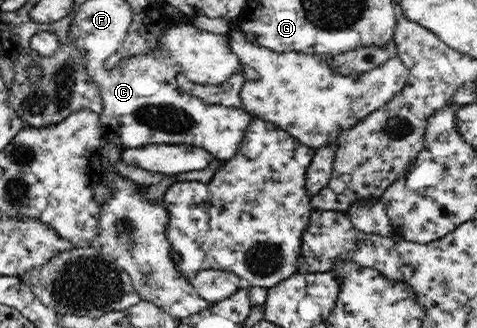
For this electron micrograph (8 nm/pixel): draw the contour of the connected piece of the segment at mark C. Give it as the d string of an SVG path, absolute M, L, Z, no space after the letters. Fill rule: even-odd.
M179 21L170 28L165 28L160 37L162 47L159 50L150 55L127 57L121 60L115 69L101 70L91 77L98 85L103 100L103 110L99 114L102 138L109 139L121 151L149 144L189 145L209 151L220 161L228 161L238 153L253 116L242 108L208 104L191 96L179 88L177 76L183 73L191 82L203 83L210 79L217 86L223 84L225 80L230 80L235 73L241 72L242 62L235 51L231 50L229 37L200 30L185 21Z

